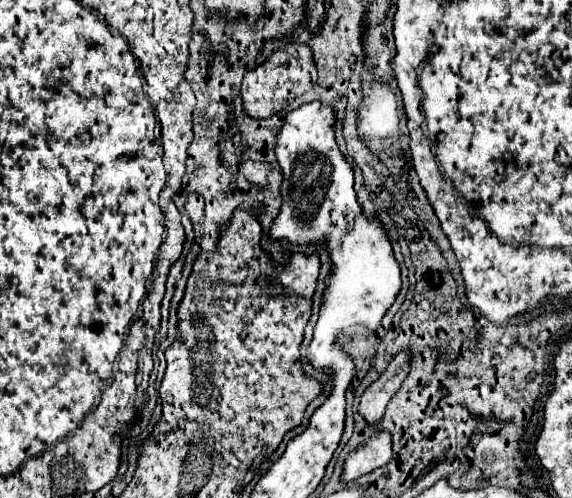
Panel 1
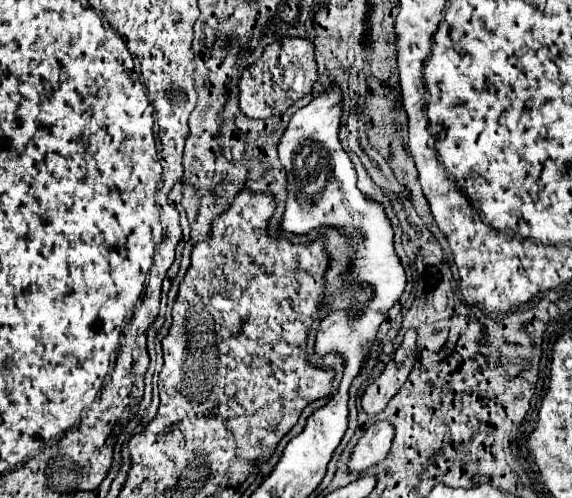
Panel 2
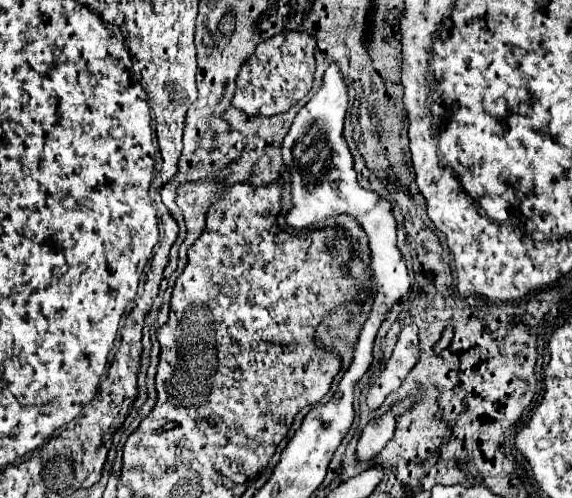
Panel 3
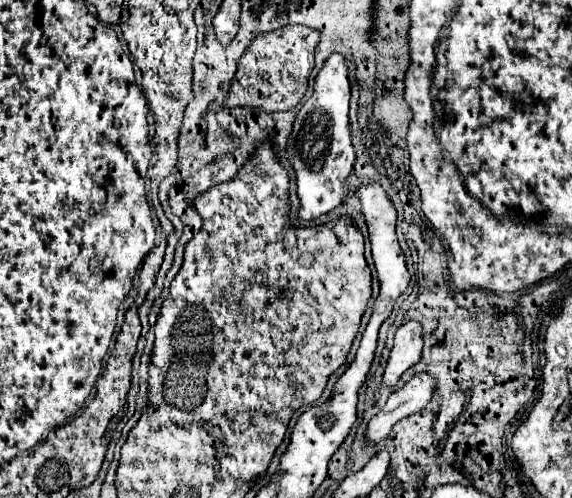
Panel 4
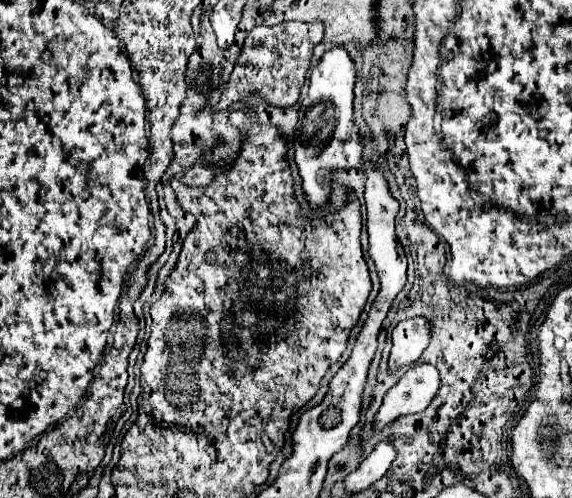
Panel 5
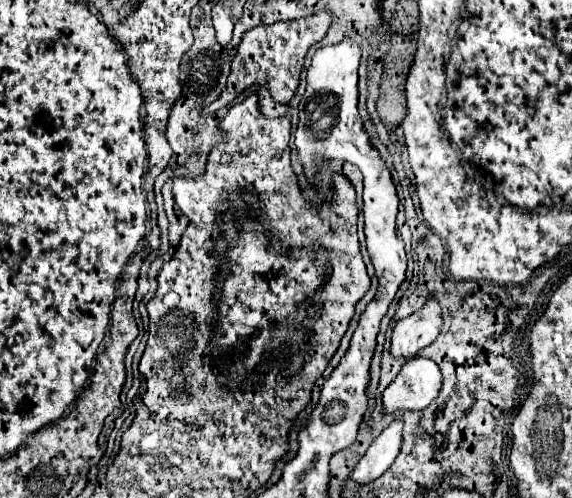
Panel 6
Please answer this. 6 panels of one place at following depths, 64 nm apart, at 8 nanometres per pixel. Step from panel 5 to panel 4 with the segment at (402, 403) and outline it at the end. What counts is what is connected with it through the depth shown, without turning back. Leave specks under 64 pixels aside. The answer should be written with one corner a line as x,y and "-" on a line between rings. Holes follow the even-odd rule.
416,372
402,388
394,390
386,402
386,406
368,422
366,438
368,444
378,444
386,438
392,426
410,416
420,412
432,398
436,388
436,378
428,372

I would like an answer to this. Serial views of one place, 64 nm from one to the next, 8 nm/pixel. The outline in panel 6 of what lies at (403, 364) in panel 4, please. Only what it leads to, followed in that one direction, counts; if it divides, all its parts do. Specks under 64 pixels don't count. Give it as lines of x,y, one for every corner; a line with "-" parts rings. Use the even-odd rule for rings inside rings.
428,296
426,304
396,322
392,330
392,354
412,358
420,348
434,342
442,330
442,308
436,296

